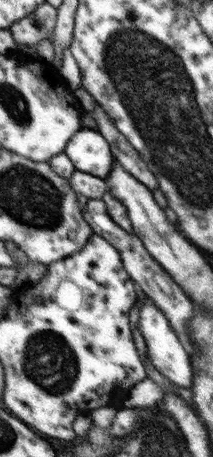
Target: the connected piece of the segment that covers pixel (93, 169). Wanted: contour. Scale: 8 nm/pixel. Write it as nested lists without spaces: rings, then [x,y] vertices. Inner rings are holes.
[[[83,127],[67,143],[64,152],[77,170],[106,179],[112,168],[114,157],[109,143],[97,129]]]

